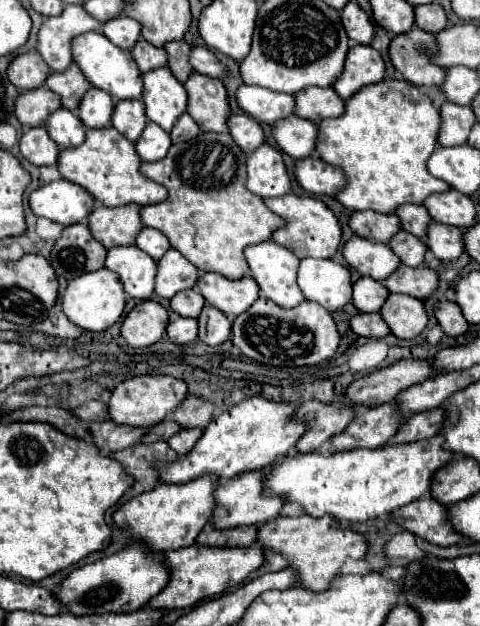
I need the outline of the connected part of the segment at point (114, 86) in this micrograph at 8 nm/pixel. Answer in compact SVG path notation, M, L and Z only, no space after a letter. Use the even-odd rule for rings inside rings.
M86 32L78 38L74 38L72 40L72 54L74 54L74 62L78 64L78 68L86 76L86 80L94 88L108 92L114 100L126 100L130 96L138 98L142 94L142 76L130 56L130 52L120 50L118 46L110 44L110 40L106 40L104 34Z

